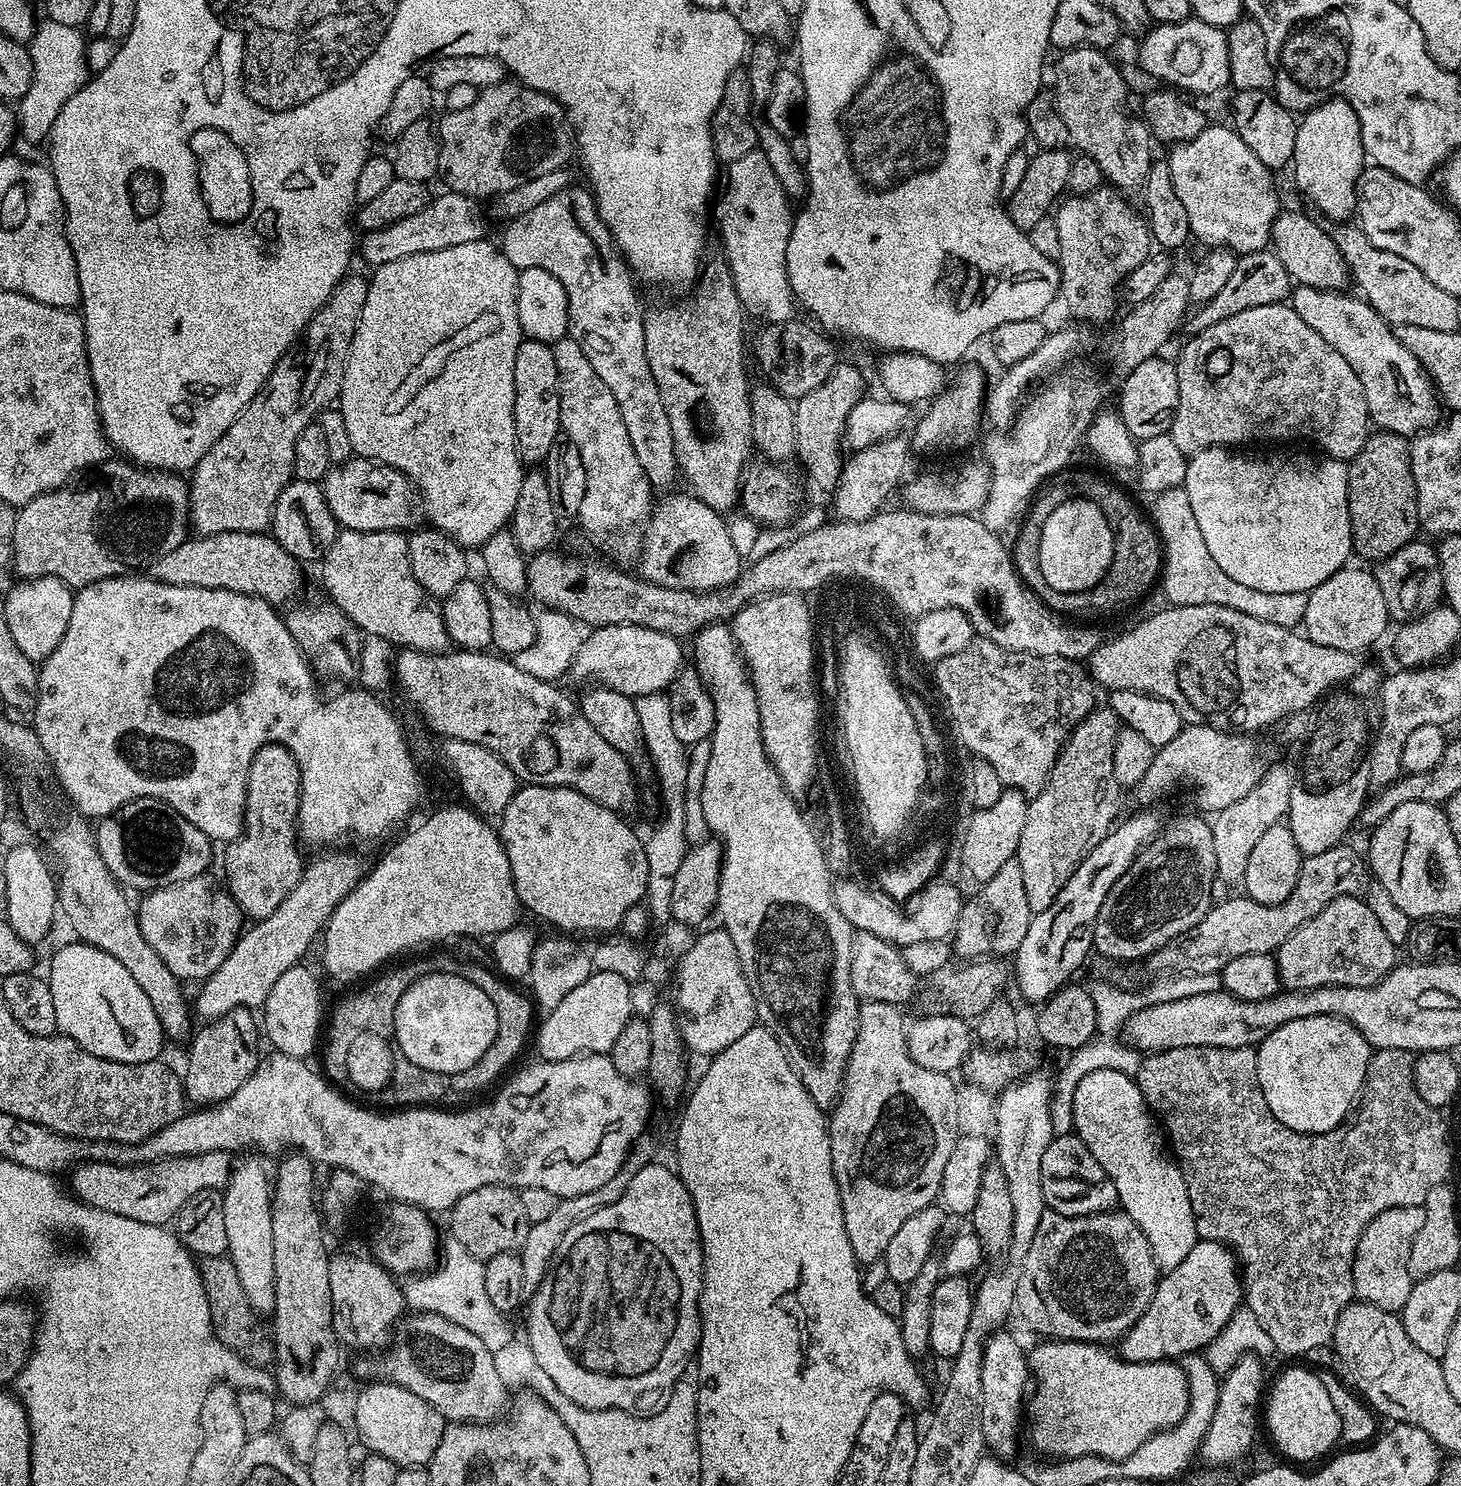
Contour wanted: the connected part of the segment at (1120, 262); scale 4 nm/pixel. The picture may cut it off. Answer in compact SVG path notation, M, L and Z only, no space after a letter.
M1103 187L1096 188L1085 196L1072 196L1068 201L1065 199L1054 212L1058 239L1062 246L1058 261L1059 299L1062 304L1064 300L1074 319L1089 320L1092 324L1111 318L1112 311L1118 305L1120 284L1126 274L1134 270L1134 266L1144 261L1144 239L1147 241L1150 236L1145 217L1139 211L1136 213L1120 197L1123 195L1117 189Z

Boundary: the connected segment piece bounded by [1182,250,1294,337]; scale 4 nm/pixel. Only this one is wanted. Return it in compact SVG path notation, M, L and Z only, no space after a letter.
M1261 250L1243 253L1237 259L1234 271L1230 273L1230 278L1224 283L1222 290L1218 290L1218 294L1214 294L1214 298L1193 307L1184 316L1182 328L1188 331L1189 337L1197 336L1202 330L1210 330L1210 326L1214 326L1234 314L1242 314L1242 310L1250 310L1254 306L1285 303L1291 297L1293 287L1292 276L1286 270L1286 266L1282 266L1282 262L1277 258L1275 252Z

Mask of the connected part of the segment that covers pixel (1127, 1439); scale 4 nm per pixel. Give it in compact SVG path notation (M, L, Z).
M1045 1339L1044 1344L1037 1346L1033 1352L1027 1353L1028 1366L1034 1387L1030 1392L1030 1399L1026 1404L1026 1428L1028 1424L1028 1436L1032 1439L1032 1444L1040 1452L1045 1452L1048 1458L1063 1458L1065 1460L1076 1460L1079 1456L1100 1456L1103 1460L1125 1460L1134 1454L1134 1450L1142 1447L1147 1440L1152 1439L1157 1434L1163 1434L1170 1428L1176 1427L1184 1421L1184 1415L1188 1409L1188 1379L1183 1367L1179 1363L1159 1360L1149 1364L1139 1364L1129 1360L1121 1360L1115 1351L1107 1352L1107 1347L1096 1342L1085 1342L1082 1340L1054 1340Z

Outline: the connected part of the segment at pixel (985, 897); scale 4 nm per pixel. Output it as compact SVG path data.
M1012 859L1010 862L1006 862L1006 866L1002 866L1002 870L998 870L998 874L994 874L994 878L983 881L977 888L980 889L973 896L969 895L965 899L964 909L958 920L954 933L955 955L964 956L960 958L970 961L978 960L982 956L1003 957L1007 954L1014 954L1018 950L1022 938L1026 938L1026 930L1034 915L1030 910L1030 902L1026 902L1026 889L1022 883L1022 866L1018 866L1018 862Z

